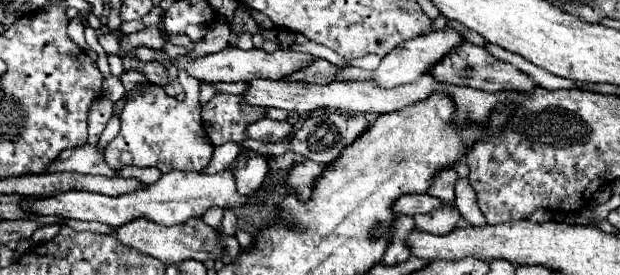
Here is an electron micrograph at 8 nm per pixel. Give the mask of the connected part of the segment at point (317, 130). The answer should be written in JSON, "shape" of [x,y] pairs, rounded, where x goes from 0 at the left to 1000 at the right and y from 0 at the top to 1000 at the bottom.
{"shape":[[[519,400],[513,415],[503,415],[503,429],[490,436],[490,451],[484,458],[484,473],[474,487],[474,502],[468,516],[442,524],[442,538],[435,538],[435,524],[423,524],[423,516],[410,509],[410,524],[403,538],[419,560],[429,560],[429,567],[452,567],[458,553],[477,553],[497,582],[513,589],[513,596],[532,596],[552,560],[555,538],[561,538],[594,465],[597,465],[597,444],[584,415],[548,415],[548,407],[523,407]]]}

